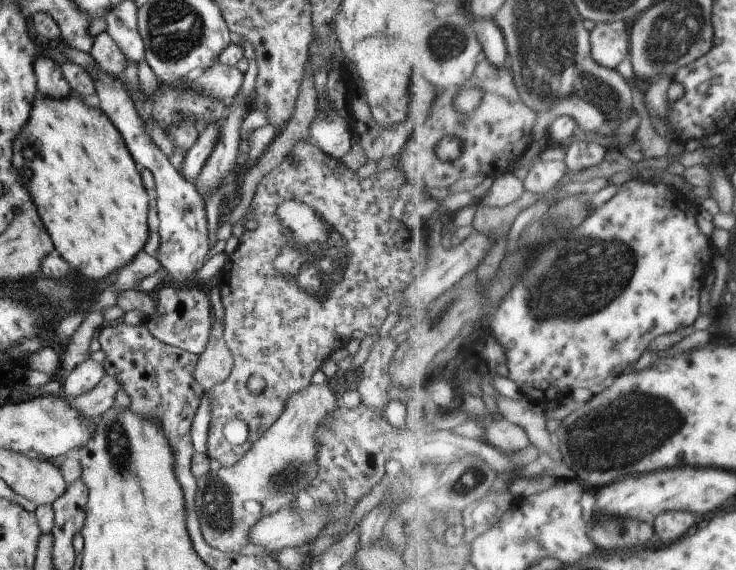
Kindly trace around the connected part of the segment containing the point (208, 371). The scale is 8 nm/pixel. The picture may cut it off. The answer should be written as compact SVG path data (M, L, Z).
M213 317L207 344L198 354L193 376L204 391L223 382L232 369L232 356L225 346L222 326L223 324L218 324Z

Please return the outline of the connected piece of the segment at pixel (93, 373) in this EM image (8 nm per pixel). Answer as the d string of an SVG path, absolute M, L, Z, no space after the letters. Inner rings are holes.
M92 359L80 362L63 380L60 387L60 393L79 396L91 390L104 376L106 372L103 370L102 364Z

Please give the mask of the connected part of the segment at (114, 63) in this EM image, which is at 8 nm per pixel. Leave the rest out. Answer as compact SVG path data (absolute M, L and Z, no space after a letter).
M105 31L94 36L88 53L103 71L113 78L120 77L125 66L124 56Z

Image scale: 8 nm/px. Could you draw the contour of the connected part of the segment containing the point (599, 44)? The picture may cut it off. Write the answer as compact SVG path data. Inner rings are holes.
M622 20L596 23L590 31L592 57L607 68L617 68L630 54L629 25Z

